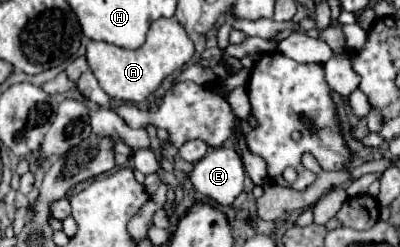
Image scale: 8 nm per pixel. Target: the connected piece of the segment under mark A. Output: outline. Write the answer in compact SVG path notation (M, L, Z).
M159 19L153 21L147 31L147 41L135 49L125 51L121 47L91 41L87 45L87 63L99 81L101 89L115 101L143 103L149 95L157 91L165 77L181 69L193 57L193 41L187 37L183 25L177 19Z

